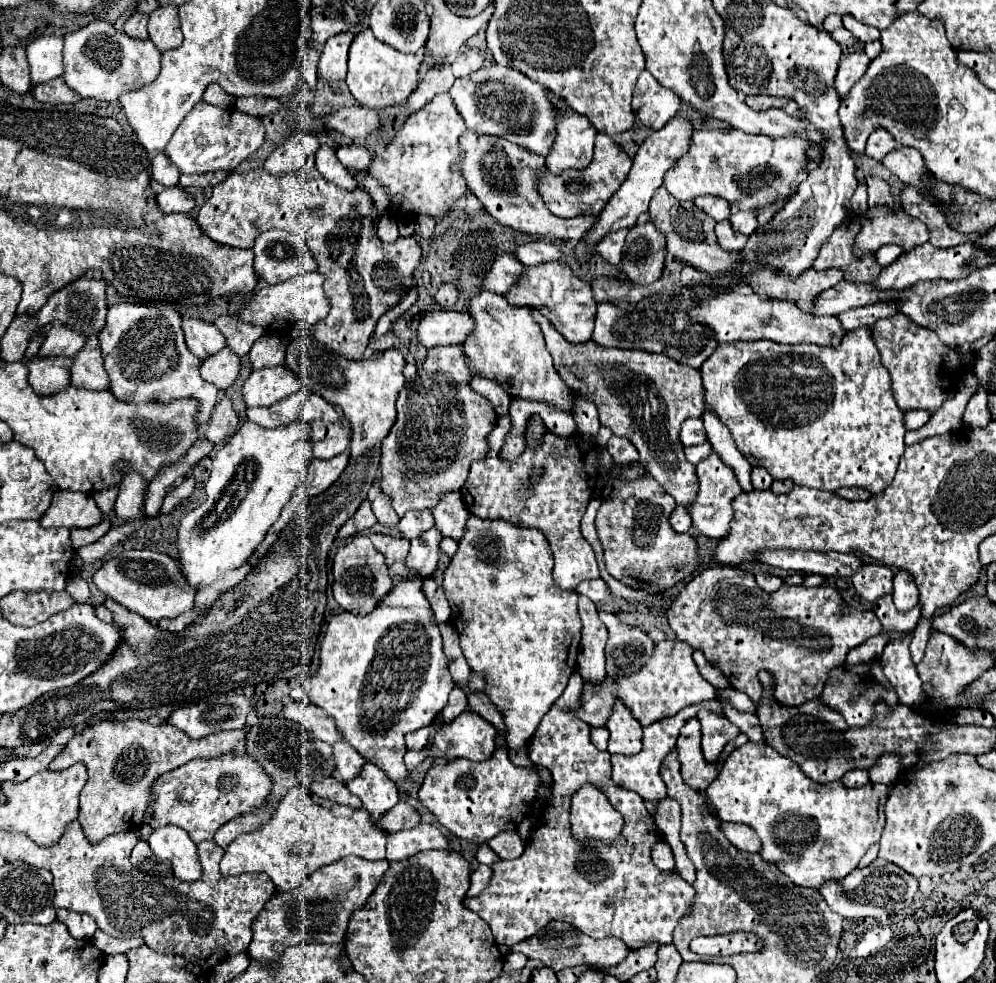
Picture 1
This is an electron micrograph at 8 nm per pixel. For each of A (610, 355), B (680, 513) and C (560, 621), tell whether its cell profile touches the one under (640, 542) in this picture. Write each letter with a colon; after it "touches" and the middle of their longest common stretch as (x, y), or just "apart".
A: touches (664, 489)
B: touches (671, 524)
C: apart

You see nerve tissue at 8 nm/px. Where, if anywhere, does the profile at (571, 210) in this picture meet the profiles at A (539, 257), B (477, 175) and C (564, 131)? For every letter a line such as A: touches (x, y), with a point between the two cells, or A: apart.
A: apart
B: touches (547, 206)
C: touches (573, 168)

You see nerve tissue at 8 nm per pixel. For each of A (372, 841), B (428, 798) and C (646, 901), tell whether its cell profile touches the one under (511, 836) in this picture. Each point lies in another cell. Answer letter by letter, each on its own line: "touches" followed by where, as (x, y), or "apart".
A: apart
B: touches (499, 833)
C: touches (516, 857)

